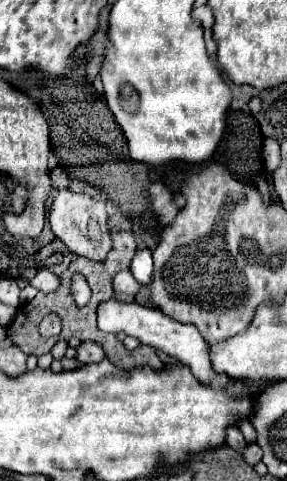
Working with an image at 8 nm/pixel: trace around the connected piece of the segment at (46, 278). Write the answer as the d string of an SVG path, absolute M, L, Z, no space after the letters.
M48 269L38 271L38 273L30 279L30 285L32 285L34 289L38 289L38 291L44 291L44 293L48 293L48 291L56 289L56 287L58 287L58 283L60 283L60 277L58 277L58 275L54 275L54 273L50 273Z

